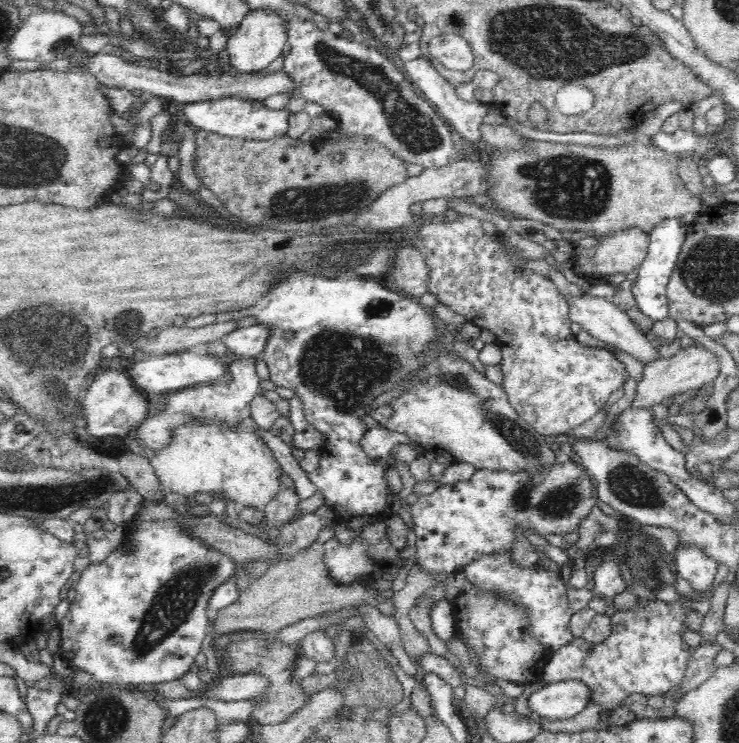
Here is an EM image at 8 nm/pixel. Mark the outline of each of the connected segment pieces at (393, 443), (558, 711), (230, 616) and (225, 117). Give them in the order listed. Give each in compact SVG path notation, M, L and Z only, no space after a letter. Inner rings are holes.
M372 427L361 440L361 446L368 461L376 466L388 469L390 458L400 443L413 443L413 440L404 433L391 431L386 427Z
M570 678L546 684L528 698L530 711L542 718L566 720L583 712L593 700L586 682Z
M316 540L307 548L270 565L262 576L251 580L237 601L213 613L213 638L238 632L278 633L282 628L292 626L305 618L340 610L349 604L357 605L360 601L368 604L370 600L376 603L376 593L369 592L364 583L338 583L330 576L324 561L324 548Z
M223 98L220 100L183 104L183 112L191 126L227 138L242 140L274 140L288 134L290 110L272 110L263 101Z

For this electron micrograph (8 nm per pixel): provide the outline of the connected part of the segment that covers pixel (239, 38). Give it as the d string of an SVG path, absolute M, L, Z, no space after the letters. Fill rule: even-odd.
M250 10L235 33L227 39L225 51L230 55L230 66L241 74L256 74L266 70L280 54L287 41L286 27L280 14L265 10Z

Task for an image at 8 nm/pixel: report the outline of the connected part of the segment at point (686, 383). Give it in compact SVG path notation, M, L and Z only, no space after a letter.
M686 341L682 349L672 358L660 358L644 367L643 378L637 384L631 406L651 408L655 404L662 404L664 399L667 400L670 396L684 394L706 386L710 382L713 383L718 374L720 374L720 357L704 346L695 346Z

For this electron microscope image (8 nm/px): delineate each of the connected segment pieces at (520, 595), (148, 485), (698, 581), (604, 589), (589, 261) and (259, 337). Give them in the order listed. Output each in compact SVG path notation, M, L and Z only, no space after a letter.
M496 549L491 553L478 557L470 561L463 569L465 576L464 586L458 590L458 593L467 586L475 588L477 592L485 596L497 596L503 598L503 602L513 604L527 614L527 632L546 653L553 654L568 644L575 638L570 630L572 609L568 606L568 597L566 597L566 587L562 581L563 577L556 574L550 568L544 568L535 563L532 566L520 566L512 562L512 549Z
M129 452L118 458L119 471L147 501L162 501L164 493L153 466L143 454Z
M679 544L674 552L673 557L677 566L677 572L682 578L690 583L690 586L700 596L706 594L712 595L716 590L714 580L716 580L716 571L718 563L711 558L707 558L699 548L686 548Z
M614 551L606 552L593 574L595 584L593 592L601 598L614 598L614 596L622 594L627 588L626 581L613 554Z
M632 225L632 228L618 230L618 232L596 238L598 238L598 244L594 244L592 248L576 245L575 253L570 258L572 264L580 266L585 278L590 281L596 274L602 278L607 278L612 274L630 274L642 266L649 252L649 234L640 229L638 225Z
M258 323L234 330L224 336L222 342L230 353L240 356L262 356L274 327L270 323Z

